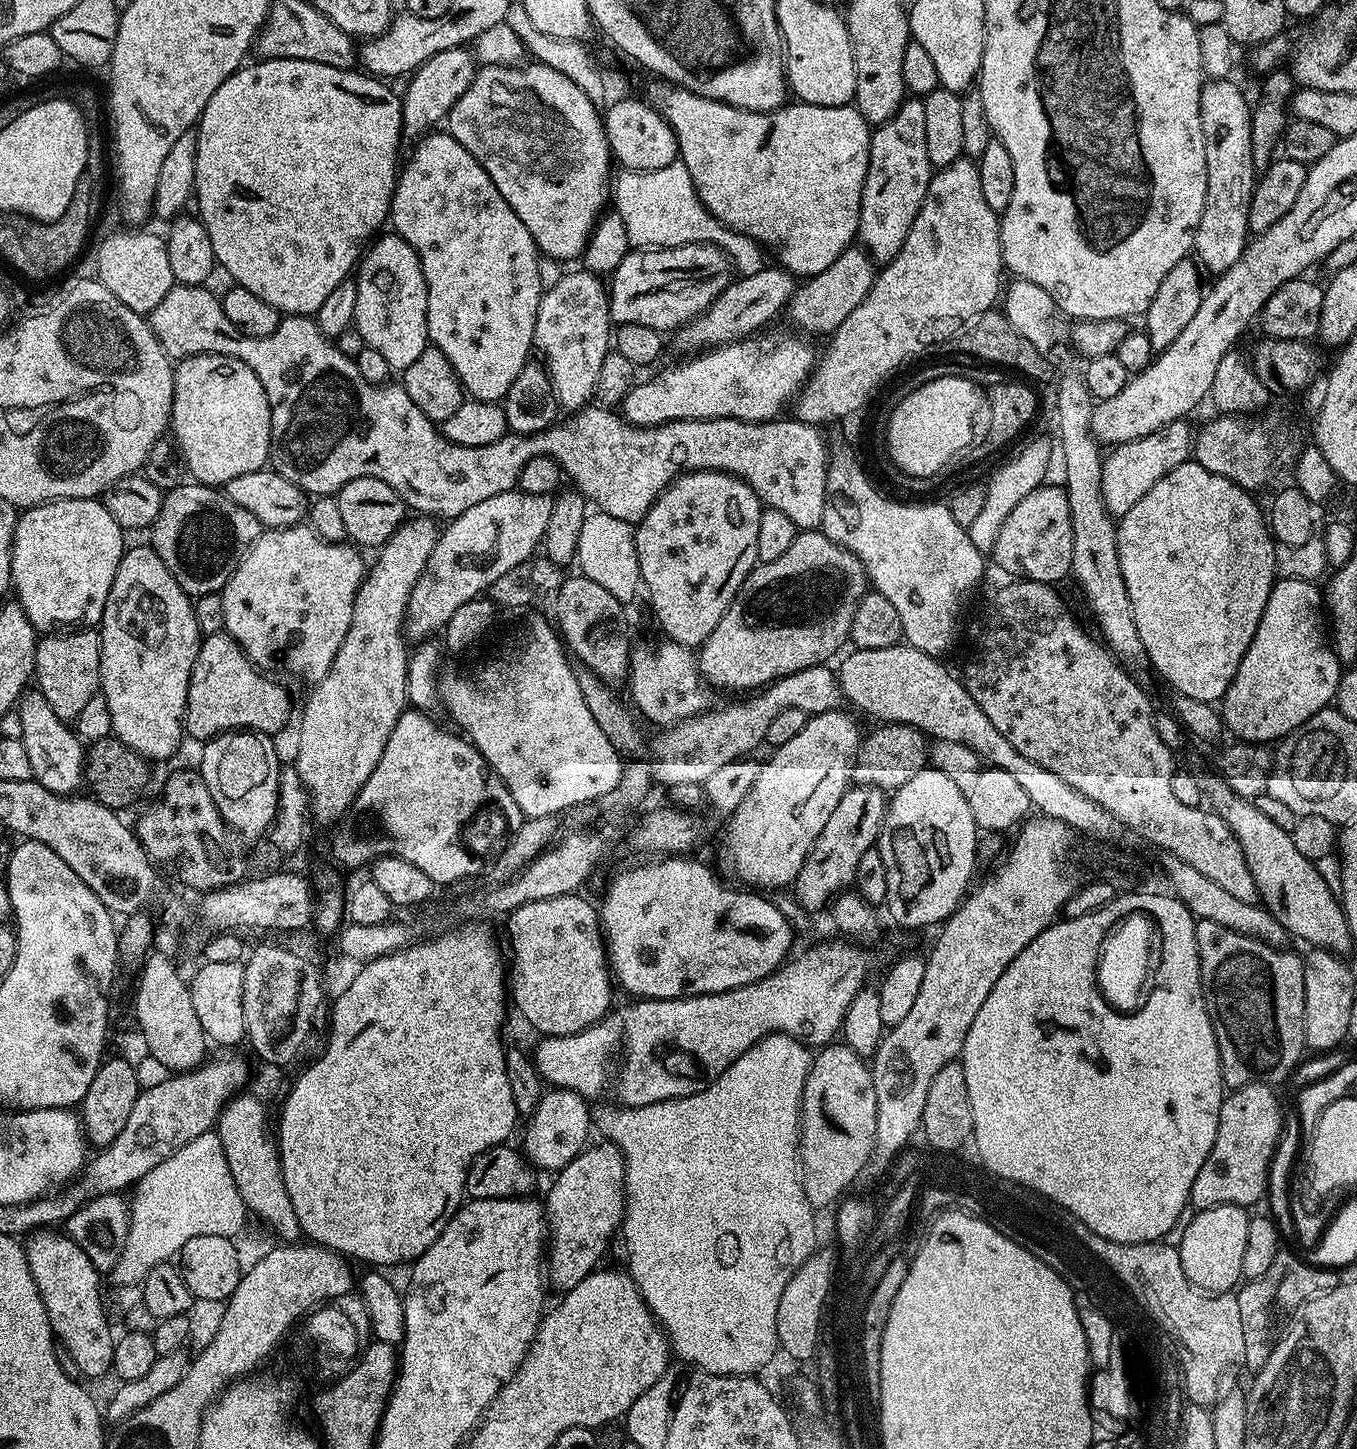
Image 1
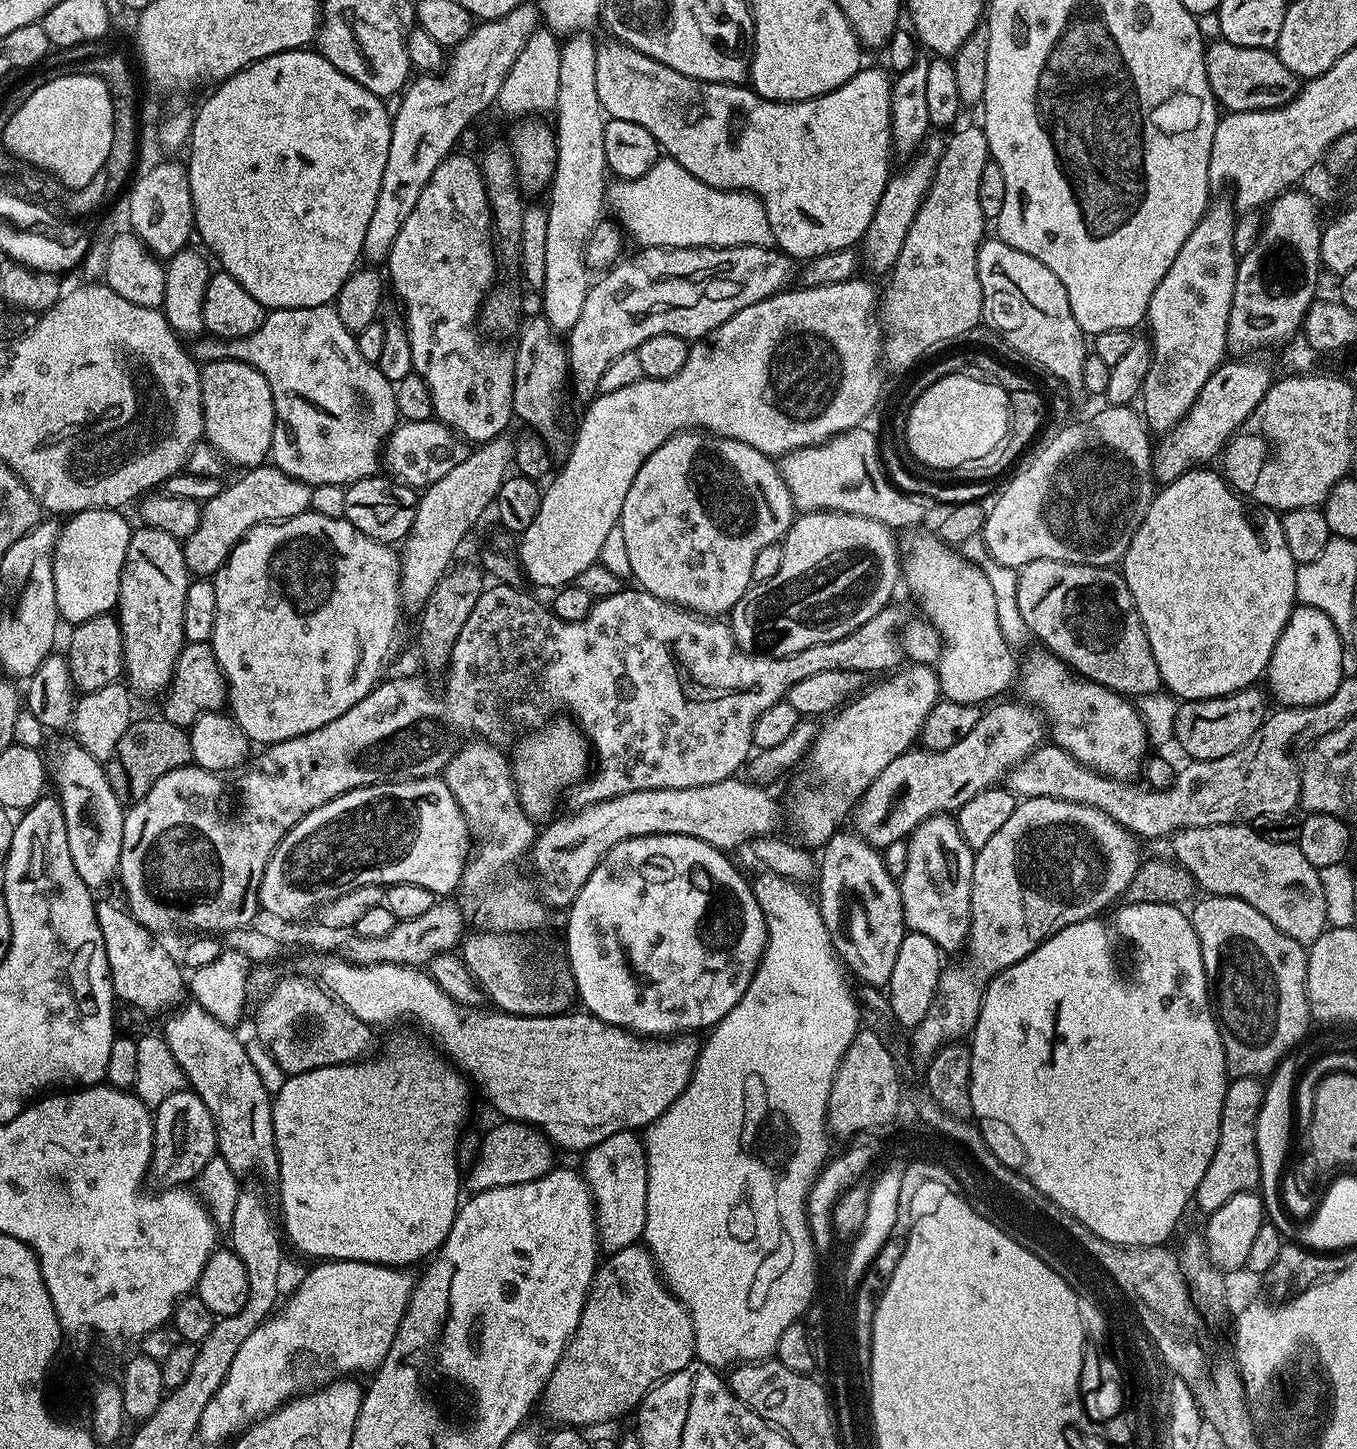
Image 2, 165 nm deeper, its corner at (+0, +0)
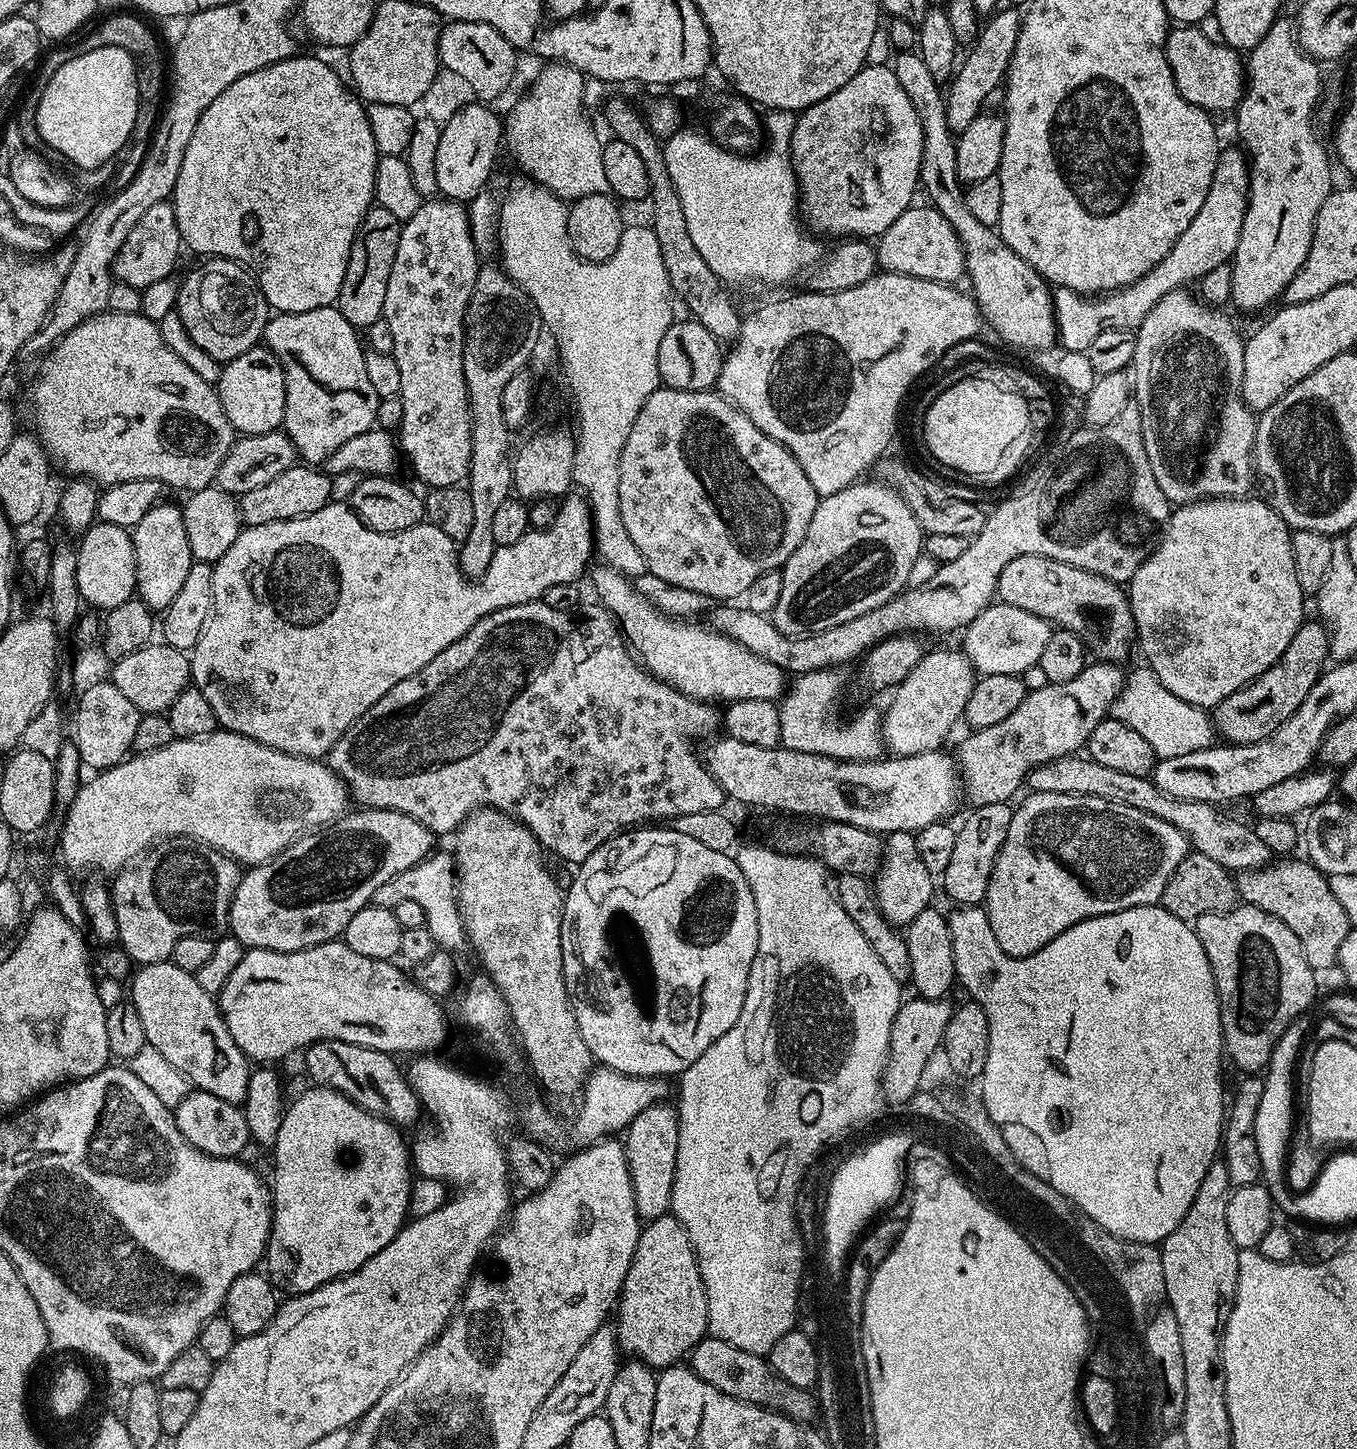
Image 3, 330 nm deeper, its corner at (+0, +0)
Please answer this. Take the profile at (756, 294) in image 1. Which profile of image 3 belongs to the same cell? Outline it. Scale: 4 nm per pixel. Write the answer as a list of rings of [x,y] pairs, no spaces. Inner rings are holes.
[[[913,206],[904,211],[898,222],[894,222],[894,226],[890,226],[878,237],[875,249],[876,263],[886,272],[936,280],[939,284],[952,284],[966,272],[962,242],[954,226],[931,206]]]

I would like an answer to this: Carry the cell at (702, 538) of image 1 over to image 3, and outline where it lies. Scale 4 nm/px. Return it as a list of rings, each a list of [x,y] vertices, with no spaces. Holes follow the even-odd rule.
[[[659,387],[638,410],[638,418],[630,426],[630,438],[620,451],[620,469],[618,470],[618,502],[622,510],[622,522],[630,533],[630,539],[638,550],[642,550],[642,558],[646,558],[648,572],[662,578],[671,586],[680,586],[683,589],[698,591],[709,595],[715,602],[732,602],[743,597],[744,591],[754,582],[754,578],[767,572],[783,569],[784,563],[798,550],[798,546],[806,538],[806,530],[810,526],[810,518],[814,518],[814,510],[818,497],[814,486],[810,486],[810,478],[806,478],[806,470],[798,466],[794,454],[786,450],[774,438],[762,434],[741,408],[737,408],[720,395],[719,391],[691,392],[690,390],[674,390],[673,388]]]

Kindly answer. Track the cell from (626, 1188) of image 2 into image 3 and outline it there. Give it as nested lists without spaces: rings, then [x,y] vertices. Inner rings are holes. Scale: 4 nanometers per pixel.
[[[671,1103],[651,1104],[646,1110],[642,1110],[642,1114],[638,1114],[638,1118],[634,1118],[634,1122],[623,1133],[622,1143],[634,1188],[634,1206],[641,1221],[647,1222],[669,1215],[676,1173],[679,1121]]]

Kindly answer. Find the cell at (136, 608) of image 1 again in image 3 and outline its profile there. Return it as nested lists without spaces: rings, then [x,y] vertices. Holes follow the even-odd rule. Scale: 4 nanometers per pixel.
[[[169,502],[154,505],[147,514],[131,529],[130,535],[136,559],[135,595],[153,610],[163,610],[174,602],[182,587],[190,566],[194,563],[190,542],[186,542],[184,514],[179,507]]]

